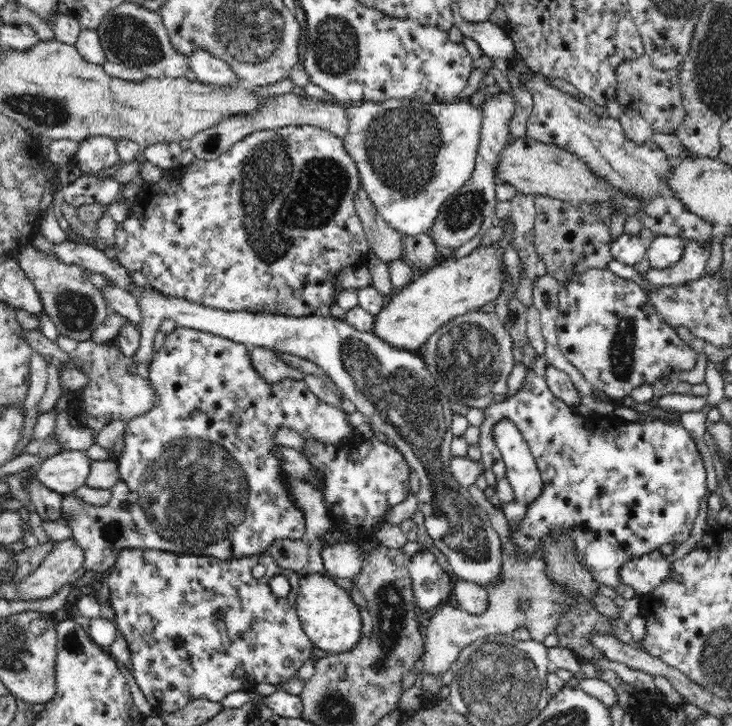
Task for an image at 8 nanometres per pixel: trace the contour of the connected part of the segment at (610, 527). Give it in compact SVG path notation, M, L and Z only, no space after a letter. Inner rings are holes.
M532 367L528 368L521 389L501 402L491 403L483 409L483 413L485 418L480 424L479 439L481 461L485 470L492 470L497 478L494 490L498 505L499 502L512 502L514 490L506 478L504 460L493 437L494 424L500 420L514 422L528 443L540 471L542 493L527 504L525 516L519 520L518 530L512 530L518 531L518 534L514 534L514 542L524 554L532 554L540 538L544 538L550 530L568 532L572 536L570 544L574 552L580 552L576 560L590 571L595 581L612 586L613 589L622 583L622 578L619 578L620 568L626 562L656 551L662 544L677 546L688 540L700 510L700 502L708 494L708 486L696 443L680 424L666 424L658 420L646 424L626 424L615 415L600 422L601 416L598 414L582 416L575 410L575 406L568 406L556 398L546 378L536 374Z

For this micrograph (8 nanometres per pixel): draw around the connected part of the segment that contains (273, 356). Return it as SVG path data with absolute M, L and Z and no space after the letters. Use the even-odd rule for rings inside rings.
M253 347L250 349L250 353L251 362L255 370L258 371L268 383L278 383L286 378L303 380L305 376L300 370L294 369L284 363L274 349Z

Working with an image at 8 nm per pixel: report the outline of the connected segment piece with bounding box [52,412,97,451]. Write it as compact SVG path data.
M58 412L56 416L55 430L52 434L55 435L57 443L61 446L61 450L88 450L88 448L96 445L93 431L87 426L79 425L72 428L68 422L69 413Z

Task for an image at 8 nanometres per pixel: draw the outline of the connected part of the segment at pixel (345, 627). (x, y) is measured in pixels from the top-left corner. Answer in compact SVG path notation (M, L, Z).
M306 571L300 578L295 609L303 632L315 649L326 652L346 653L352 650L363 635L363 621L358 605L350 593L340 587L332 577Z

